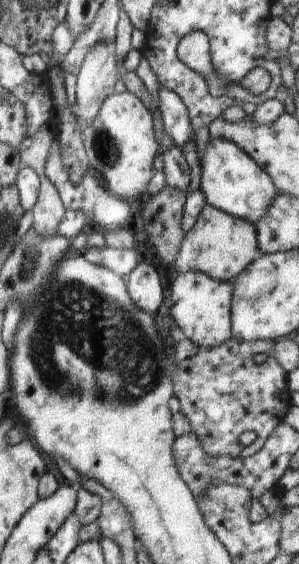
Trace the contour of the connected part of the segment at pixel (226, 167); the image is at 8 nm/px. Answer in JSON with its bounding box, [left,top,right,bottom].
[200,140,279,225]

